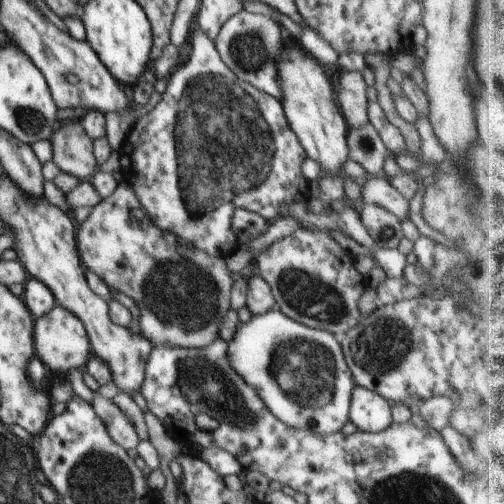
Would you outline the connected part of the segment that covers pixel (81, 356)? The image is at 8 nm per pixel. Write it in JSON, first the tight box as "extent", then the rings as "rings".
{"extent":[33,303,91,377],"rings":[[[56,303],[46,315],[34,319],[33,341],[38,358],[55,376],[65,377],[70,368],[83,370],[89,361],[91,344],[82,321],[68,309]]]}

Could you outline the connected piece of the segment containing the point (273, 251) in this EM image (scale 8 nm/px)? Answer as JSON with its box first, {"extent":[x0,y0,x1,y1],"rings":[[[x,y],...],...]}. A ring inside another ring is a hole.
{"extent":[254,228,367,334],"rings":[[[300,228],[296,233],[271,244],[264,252],[257,254],[254,260],[260,277],[271,288],[275,298],[276,308],[288,318],[302,323],[307,327],[326,328],[328,332],[344,334],[359,323],[363,314],[359,309],[359,298],[367,288],[367,277],[355,267],[356,256],[344,250],[328,233],[312,232],[310,229]]]}

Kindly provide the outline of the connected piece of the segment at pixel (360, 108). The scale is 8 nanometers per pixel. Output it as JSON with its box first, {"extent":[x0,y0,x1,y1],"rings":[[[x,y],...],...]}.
{"extent":[338,70,369,129],"rings":[[[343,70],[338,88],[338,104],[350,129],[362,126],[369,121],[367,115],[366,82],[360,71]]]}

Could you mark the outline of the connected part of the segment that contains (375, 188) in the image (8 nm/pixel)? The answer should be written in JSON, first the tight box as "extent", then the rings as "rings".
{"extent":[361,176,410,221],"rings":[[[372,176],[364,186],[361,187],[361,197],[365,204],[378,205],[397,216],[403,221],[410,215],[410,201],[405,199],[386,180],[385,176]]]}

